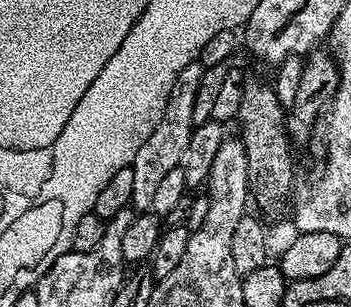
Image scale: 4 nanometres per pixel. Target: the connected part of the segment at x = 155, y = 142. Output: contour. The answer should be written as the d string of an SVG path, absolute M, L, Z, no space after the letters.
M199 60L194 61L172 83L172 95L168 95L168 107L162 122L144 139L144 147L136 151L136 159L131 169L133 172L133 186L130 205L138 211L152 210L152 199L158 188L158 184L168 175L168 171L179 168L183 164L188 151L189 137L193 135L195 128L192 119L192 107L196 107L196 95L200 91L200 79L202 78L203 66Z

